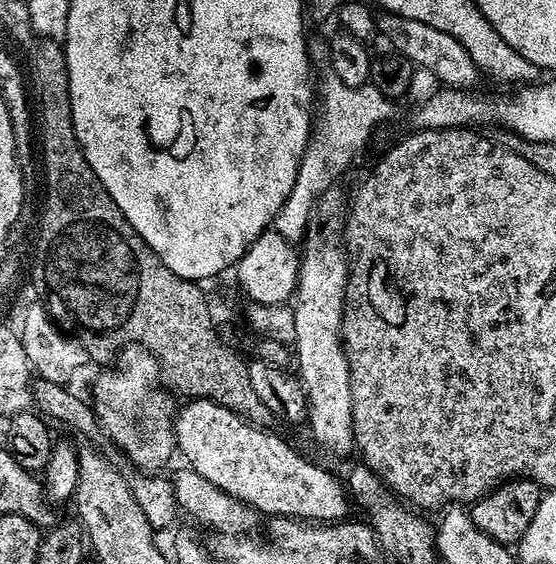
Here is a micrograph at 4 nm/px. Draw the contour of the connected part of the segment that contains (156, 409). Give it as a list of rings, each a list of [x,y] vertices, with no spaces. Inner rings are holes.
[[[132,346],[119,353],[114,367],[100,372],[103,373],[95,384],[93,407],[108,441],[127,455],[141,473],[149,474],[157,471],[177,452],[176,397],[161,383],[159,361],[144,348]],[[111,370],[112,372],[107,372]]]

